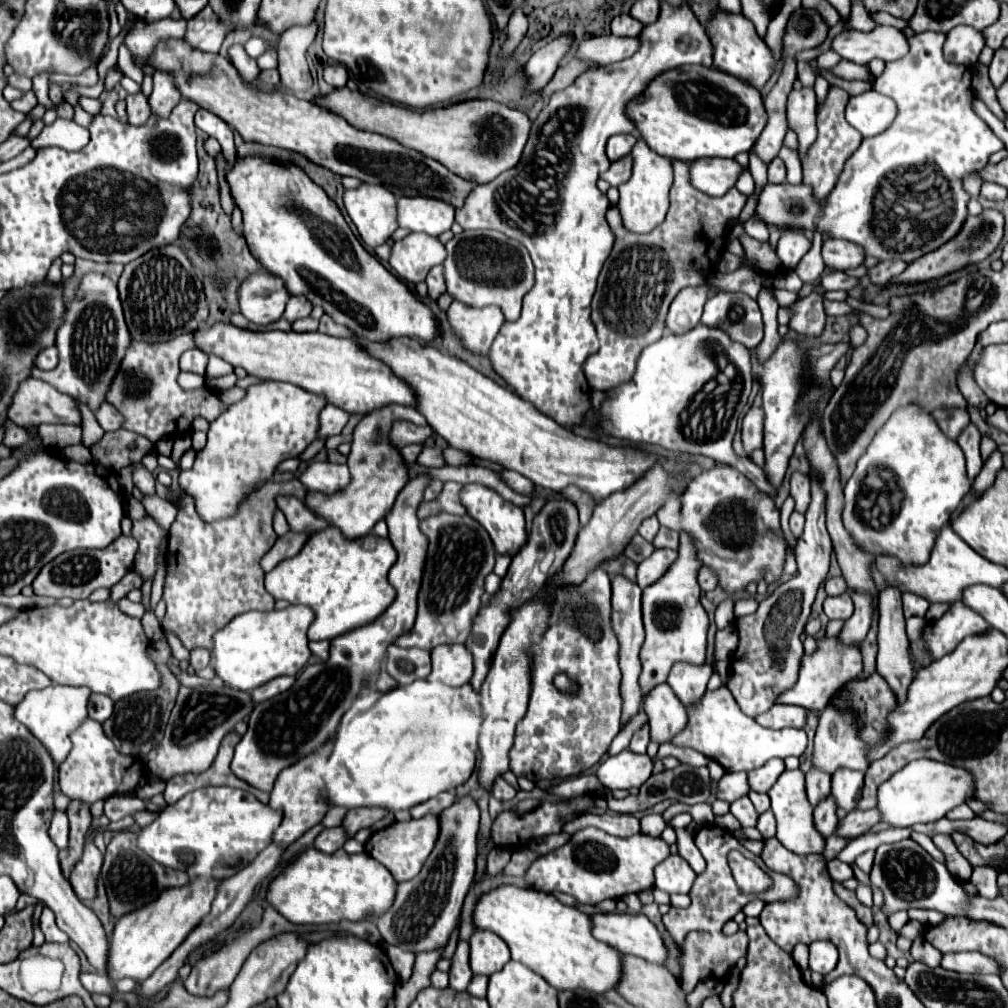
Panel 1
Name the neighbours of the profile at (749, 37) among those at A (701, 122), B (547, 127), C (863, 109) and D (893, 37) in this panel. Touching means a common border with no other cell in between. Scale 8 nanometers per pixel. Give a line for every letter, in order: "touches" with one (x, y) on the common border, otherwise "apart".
A: touches (736, 77)
B: touches (711, 46)
C: apart
D: apart

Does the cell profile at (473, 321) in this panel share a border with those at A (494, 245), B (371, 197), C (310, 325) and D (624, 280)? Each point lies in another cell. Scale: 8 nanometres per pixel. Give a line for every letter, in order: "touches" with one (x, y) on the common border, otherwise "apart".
A: touches (482, 307)
B: apart
C: apart
D: apart

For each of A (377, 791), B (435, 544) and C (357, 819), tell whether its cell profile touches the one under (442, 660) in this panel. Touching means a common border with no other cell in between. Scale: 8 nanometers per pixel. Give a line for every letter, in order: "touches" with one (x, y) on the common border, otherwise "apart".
A: touches (447, 684)
B: touches (447, 643)
C: apart

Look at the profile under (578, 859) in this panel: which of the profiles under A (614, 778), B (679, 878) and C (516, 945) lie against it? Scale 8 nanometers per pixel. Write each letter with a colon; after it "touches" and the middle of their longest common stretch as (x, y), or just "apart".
A: apart
B: touches (656, 865)
C: touches (539, 889)

